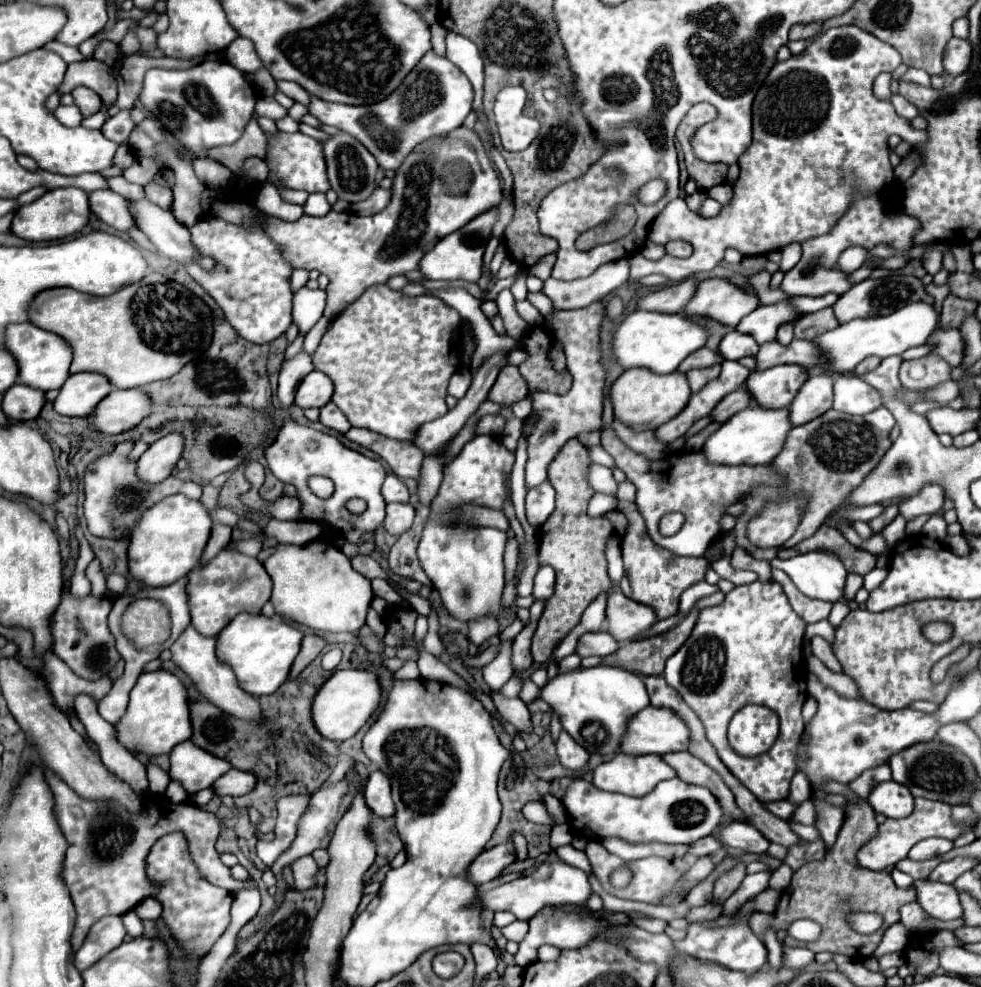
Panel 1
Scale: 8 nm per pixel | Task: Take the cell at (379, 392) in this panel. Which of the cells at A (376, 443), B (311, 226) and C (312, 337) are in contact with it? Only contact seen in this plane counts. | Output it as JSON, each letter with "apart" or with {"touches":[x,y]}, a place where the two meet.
{"A":{"touches":[381,434]},"B":{"touches":[355,299]},"C":{"touches":[320,339]}}

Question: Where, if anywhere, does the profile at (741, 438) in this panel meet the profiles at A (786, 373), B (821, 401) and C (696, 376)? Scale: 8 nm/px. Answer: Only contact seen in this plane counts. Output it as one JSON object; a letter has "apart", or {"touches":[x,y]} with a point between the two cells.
{"A":{"touches":[770,407]},"B":{"touches":[789,418]},"C":"apart"}

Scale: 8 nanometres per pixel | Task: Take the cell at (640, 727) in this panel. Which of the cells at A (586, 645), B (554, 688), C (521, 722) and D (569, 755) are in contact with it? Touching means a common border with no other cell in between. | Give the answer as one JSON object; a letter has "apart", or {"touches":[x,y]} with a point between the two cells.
{"A":"apart","B":{"touches":[626,725]},"C":"apart","D":"apart"}

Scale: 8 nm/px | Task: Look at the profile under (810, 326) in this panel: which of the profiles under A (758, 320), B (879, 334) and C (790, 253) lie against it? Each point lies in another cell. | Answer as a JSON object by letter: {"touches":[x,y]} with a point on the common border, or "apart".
{"A":{"touches":[812,313]},"B":{"touches":[826,331]},"C":"apart"}

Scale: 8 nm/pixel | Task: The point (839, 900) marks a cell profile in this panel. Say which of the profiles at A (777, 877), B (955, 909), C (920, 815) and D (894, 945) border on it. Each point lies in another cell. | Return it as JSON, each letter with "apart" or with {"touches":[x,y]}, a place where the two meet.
{"A":{"touches":[789,883]},"B":{"touches":[915,891]},"C":{"touches":[861,848]},"D":{"touches":[889,927]}}

